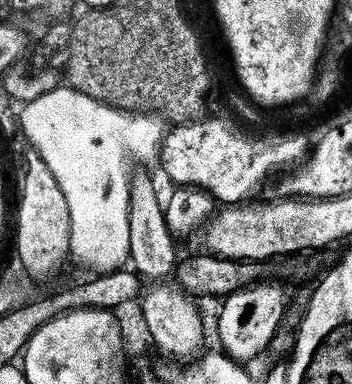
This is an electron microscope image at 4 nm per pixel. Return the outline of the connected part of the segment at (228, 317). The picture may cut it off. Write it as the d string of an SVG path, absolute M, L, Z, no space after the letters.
M262 280L254 285L245 286L242 289L233 291L222 299L223 307L219 310L219 319L215 322L215 330L219 333L218 344L224 354L233 361L240 364L247 364L250 358L255 358L275 338L279 325L283 322L283 313L287 310L287 294L272 280Z

